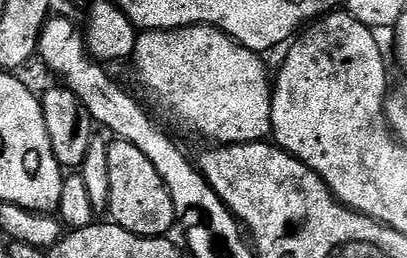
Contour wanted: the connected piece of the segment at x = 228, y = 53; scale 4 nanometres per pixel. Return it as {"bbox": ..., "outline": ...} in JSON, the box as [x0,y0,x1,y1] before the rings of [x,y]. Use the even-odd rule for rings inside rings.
{"bbox":[135,24,273,146],"outline":[[[194,24],[192,28],[171,28],[167,32],[152,32],[143,30],[139,32],[139,40],[135,44],[135,76],[139,79],[139,84],[176,120],[179,124],[184,124],[191,132],[196,132],[199,136],[204,136],[207,142],[218,146],[221,144],[253,144],[263,142],[272,135],[271,131],[271,94],[273,91],[272,81],[267,80],[267,68],[263,65],[264,57],[257,52],[251,52],[245,46],[241,46],[232,36],[227,36],[219,28],[212,28],[210,24]]]}

